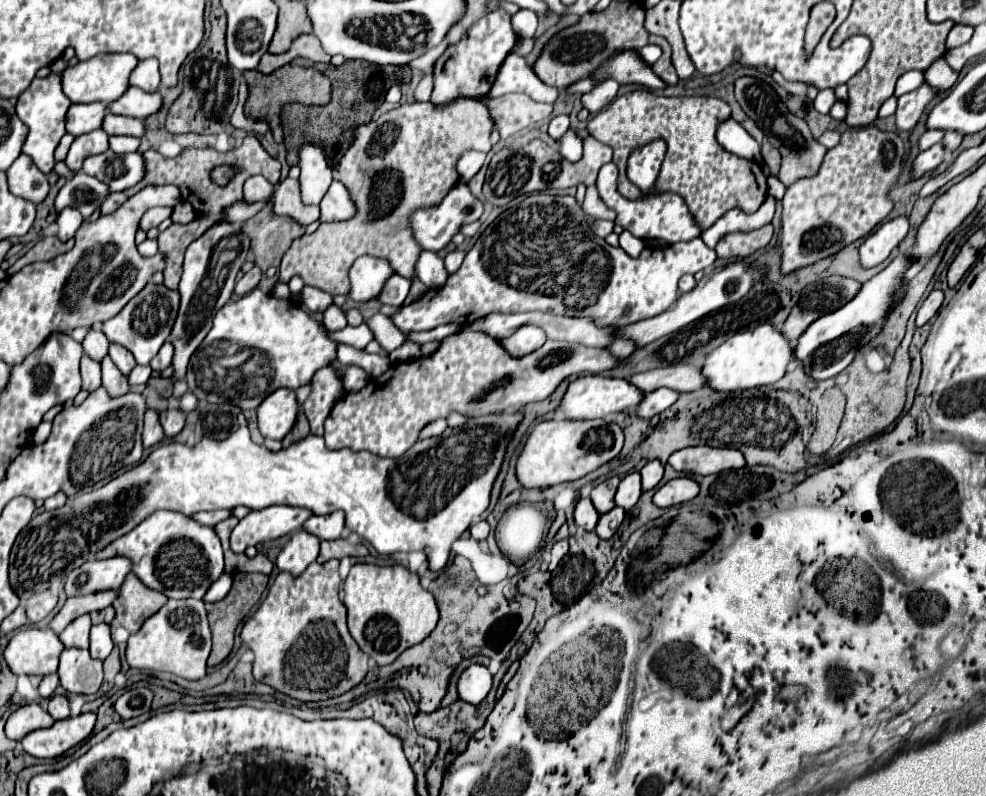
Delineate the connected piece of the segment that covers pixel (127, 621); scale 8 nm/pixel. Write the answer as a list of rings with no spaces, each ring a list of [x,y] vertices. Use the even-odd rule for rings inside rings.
[[[129,573],[125,583],[119,589],[119,599],[113,603],[117,611],[115,619],[129,633],[135,633],[165,603],[167,603],[167,597],[163,593],[145,587],[133,573]]]

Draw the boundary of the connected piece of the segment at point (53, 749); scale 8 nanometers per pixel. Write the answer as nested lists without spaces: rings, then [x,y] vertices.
[[[81,713],[77,717],[67,717],[63,721],[55,721],[53,727],[37,729],[27,739],[23,739],[23,749],[39,759],[53,759],[63,755],[67,749],[81,743],[91,735],[95,727],[95,713]]]

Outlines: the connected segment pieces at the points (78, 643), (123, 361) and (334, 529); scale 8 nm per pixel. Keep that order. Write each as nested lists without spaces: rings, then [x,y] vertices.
[[[81,615],[75,621],[69,623],[69,627],[59,635],[59,639],[63,641],[65,647],[79,647],[79,649],[87,649],[89,647],[89,631],[91,631],[91,617],[89,615]]]
[[[111,343],[111,347],[109,347],[109,357],[113,359],[113,363],[117,365],[117,369],[119,369],[123,375],[129,375],[131,369],[137,365],[135,359],[133,359],[133,355],[131,355],[125,347],[115,345],[115,343]]]
[[[335,511],[333,515],[321,515],[321,517],[309,517],[307,523],[301,527],[303,531],[319,537],[319,539],[339,539],[343,535],[345,517],[341,511]]]

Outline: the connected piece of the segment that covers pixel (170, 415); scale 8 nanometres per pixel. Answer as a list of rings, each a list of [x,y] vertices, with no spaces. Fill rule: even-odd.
[[[169,409],[169,411],[165,411],[165,413],[161,413],[161,425],[163,425],[163,429],[165,429],[165,435],[169,437],[169,439],[173,439],[175,435],[179,435],[181,431],[183,431],[183,427],[185,427],[185,413],[183,411],[173,411],[173,409]]]

